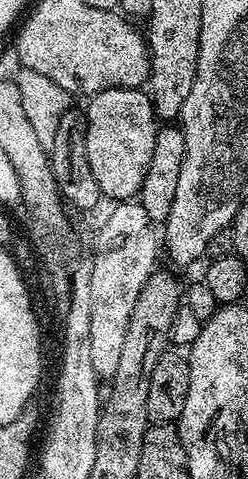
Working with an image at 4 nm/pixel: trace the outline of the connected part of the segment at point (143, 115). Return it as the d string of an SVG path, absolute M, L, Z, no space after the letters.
M144 88L140 89L104 89L88 98L89 106L84 106L85 122L87 123L87 163L91 163L91 172L95 175L95 183L99 183L102 198L114 197L114 202L120 203L136 198L143 187L143 179L147 175L147 167L151 167L151 154L155 152L155 135L159 128L159 118L153 111L153 98Z

